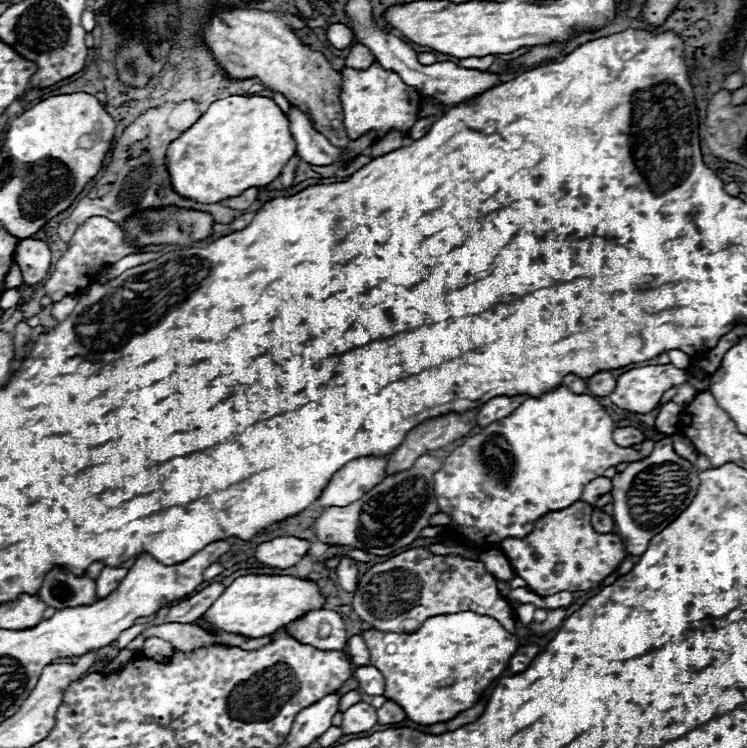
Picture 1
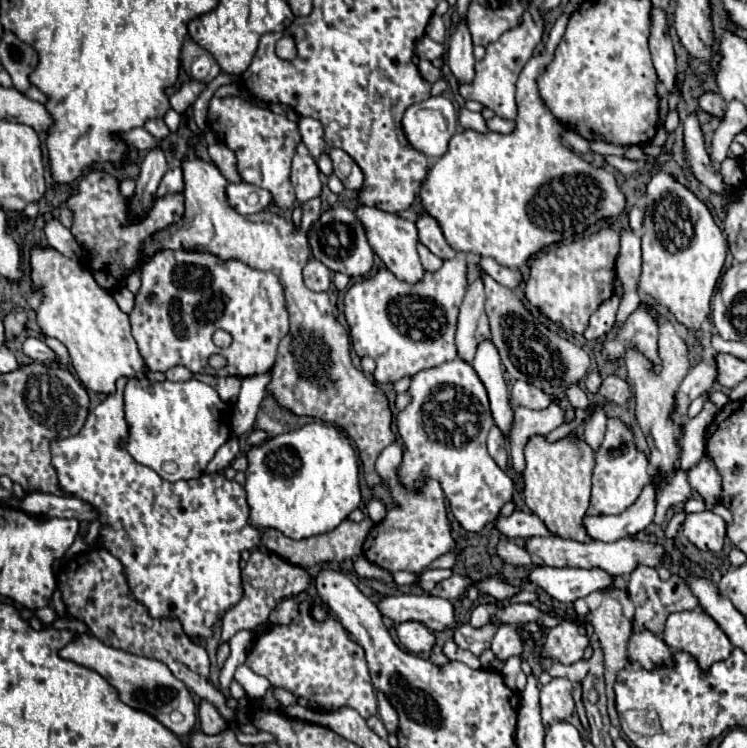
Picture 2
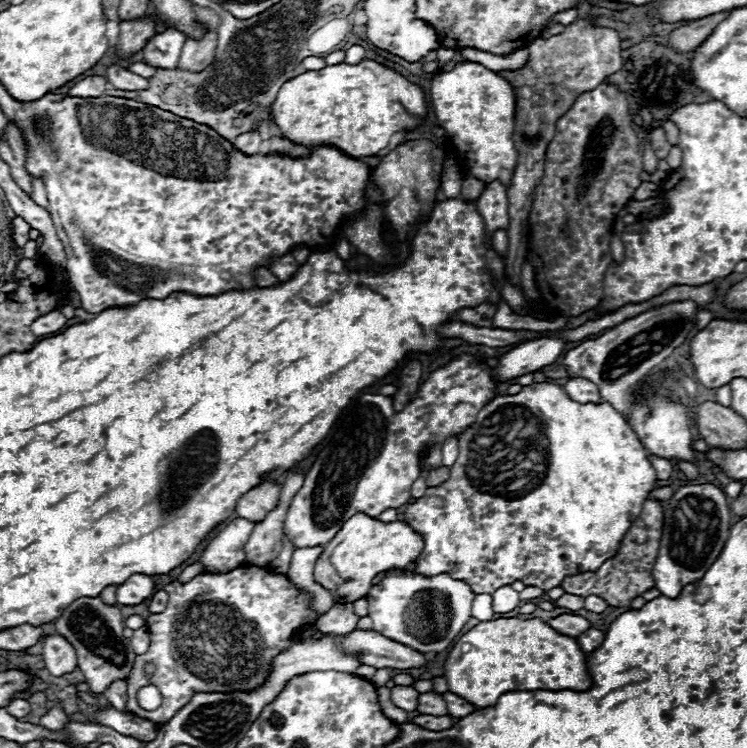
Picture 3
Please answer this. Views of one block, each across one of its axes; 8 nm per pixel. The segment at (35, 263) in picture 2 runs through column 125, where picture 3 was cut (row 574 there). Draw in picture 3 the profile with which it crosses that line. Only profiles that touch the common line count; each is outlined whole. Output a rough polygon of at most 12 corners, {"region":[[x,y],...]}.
{"region":[[352,516],[324,546],[314,582],[364,598],[378,572],[406,568],[422,538],[406,522]]}

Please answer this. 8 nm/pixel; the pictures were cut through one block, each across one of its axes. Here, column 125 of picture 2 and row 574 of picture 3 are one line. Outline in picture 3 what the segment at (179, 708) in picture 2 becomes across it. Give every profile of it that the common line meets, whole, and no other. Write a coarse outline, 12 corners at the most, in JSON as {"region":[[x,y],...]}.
{"region":[[680,486],[652,568],[676,598],[720,556],[730,532],[726,494]]}

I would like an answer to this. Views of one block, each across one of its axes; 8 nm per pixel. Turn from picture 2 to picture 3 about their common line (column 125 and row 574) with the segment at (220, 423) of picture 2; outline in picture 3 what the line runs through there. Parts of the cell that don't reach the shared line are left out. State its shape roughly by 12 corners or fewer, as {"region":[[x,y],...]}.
{"region":[[390,570],[366,598],[372,630],[448,650],[474,592],[450,574]]}

